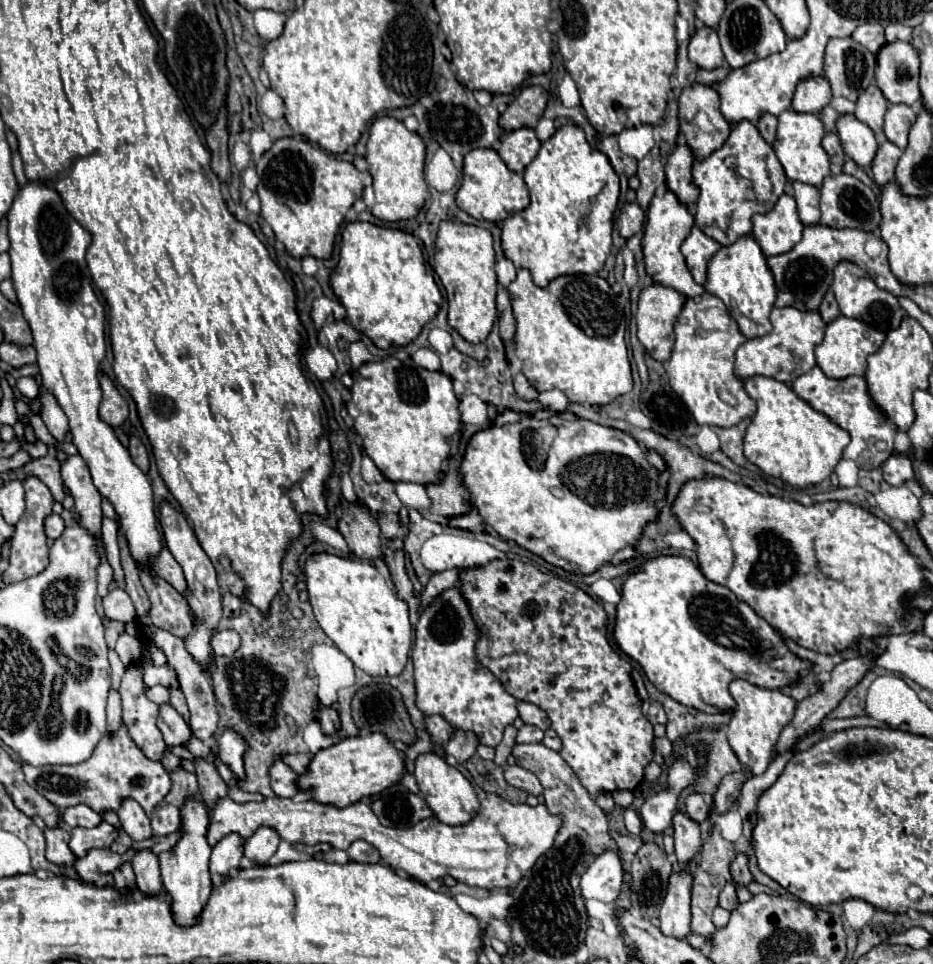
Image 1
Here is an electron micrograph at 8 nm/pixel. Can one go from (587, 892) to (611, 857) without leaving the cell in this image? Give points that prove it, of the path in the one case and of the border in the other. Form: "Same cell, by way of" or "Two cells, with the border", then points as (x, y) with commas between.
Same cell, by way of (597, 882)

